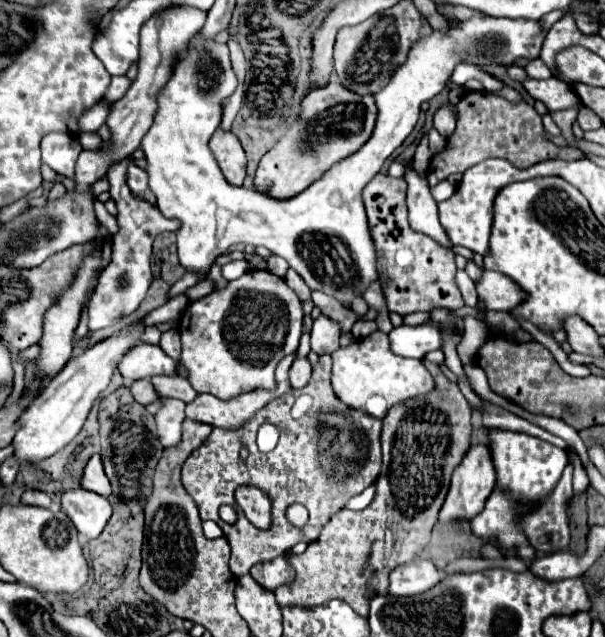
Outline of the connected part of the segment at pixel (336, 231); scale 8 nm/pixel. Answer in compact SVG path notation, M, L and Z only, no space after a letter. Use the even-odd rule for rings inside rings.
M471 16L471 18L467 18L467 20L457 20L457 24L455 26L451 26L449 24L449 28L447 28L447 32L433 32L431 36L427 36L427 38L419 38L419 42L415 42L415 46L411 46L411 50L409 50L409 54L407 54L407 62L403 64L403 66L399 66L399 70L391 76L391 80L389 80L389 84L379 92L379 94L375 94L375 104L377 104L377 122L375 122L375 128L373 128L373 134L371 134L371 138L365 142L365 146L361 146L355 154L351 154L349 158L345 158L345 160L341 160L339 164L335 164L335 166L331 166L317 182L313 182L307 190L303 190L301 194L297 194L295 198L291 198L291 200L273 200L273 198L269 198L267 194L263 194L263 192L257 192L257 190L253 190L253 188L243 188L243 186L231 186L231 184L227 184L225 182L225 178L223 178L223 172L219 170L219 164L215 162L215 158L211 156L211 150L207 148L207 142L209 142L209 138L211 138L211 134L219 128L219 124L221 124L221 114L223 114L223 104L229 100L229 96L233 96L233 92L235 92L235 88L237 88L237 76L235 76L235 72L233 72L233 66L231 66L231 58L229 58L229 48L227 48L227 44L221 44L221 42L215 42L215 40L211 40L211 38L201 38L201 34L197 32L189 42L187 42L187 46L185 46L185 52L177 58L177 62L175 62L175 66L173 66L173 74L171 74L171 78L169 78L169 82L159 90L159 94L155 96L155 100L157 100L157 112L155 112L155 116L153 116L153 126L151 126L151 130L145 134L145 138L143 138L143 142L141 142L141 148L143 148L143 152L145 152L145 160L147 160L147 174L149 174L149 188L155 192L155 196L157 196L157 206L159 206L159 210L167 216L167 218L177 218L179 222L181 222L181 228L177 230L177 256L179 256L179 264L187 270L187 272L193 272L193 274L197 274L201 280L205 280L207 278L207 274L209 274L209 270L211 270L211 266L213 266L213 262L221 256L221 254L225 254L227 250L229 250L229 246L231 244L251 244L251 246L265 246L265 248L269 248L273 254L277 254L277 256L281 256L281 258L285 258L287 262L289 262L289 266L305 280L305 284L311 288L311 290L321 290L321 292L325 292L325 294L329 294L329 296L333 296L335 300L339 300L339 302L351 302L355 296L361 296L363 292L365 292L365 288L371 284L371 282L375 282L377 280L377 268L375 268L375 248L373 248L373 242L371 242L371 236L369 236L369 224L367 224L367 214L365 214L365 206L363 206L363 200L361 200L361 192L363 192L363 188L375 178L375 174L381 170L381 166L383 166L383 162L405 142L405 138L413 132L413 128L415 128L415 124L417 124L417 120L419 120L419 112L421 112L421 104L423 102L427 102L427 100L431 100L433 96L437 96L443 88L445 88L445 84L449 82L449 78L451 78L451 74L453 74L453 70L455 70L455 66L459 64L459 62L469 62L469 64L475 64L475 66L513 66L513 64L517 64L521 58L527 58L527 60L535 60L535 58L539 58L539 54L541 54L541 46L543 46L543 40L545 40L545 32L543 32L543 26L541 26L541 20L525 20L525 18L519 18L519 20L511 20L511 18L493 18L493 16ZM329 238L337 238L337 240L341 240L341 244L349 250L349 256L351 256L351 262L353 262L353 268L355 268L355 274L339 274L339 270L337 270L337 260L341 262L341 258L337 258L337 254L333 256L331 252L333 252L333 246L331 246L331 242L329 242Z

